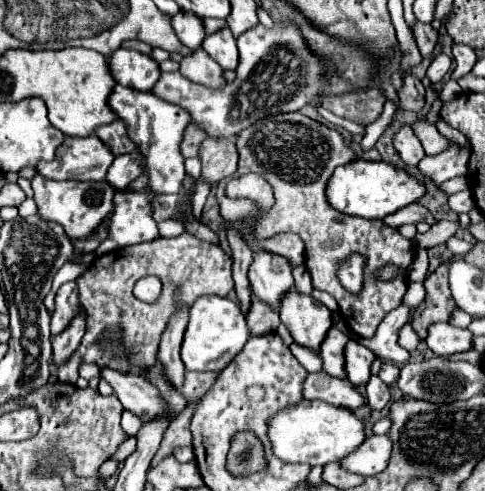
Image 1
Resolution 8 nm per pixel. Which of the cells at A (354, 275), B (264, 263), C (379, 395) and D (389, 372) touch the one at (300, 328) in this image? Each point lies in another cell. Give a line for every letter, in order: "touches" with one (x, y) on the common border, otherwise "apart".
A: apart
B: touches (282, 296)
C: apart
D: apart

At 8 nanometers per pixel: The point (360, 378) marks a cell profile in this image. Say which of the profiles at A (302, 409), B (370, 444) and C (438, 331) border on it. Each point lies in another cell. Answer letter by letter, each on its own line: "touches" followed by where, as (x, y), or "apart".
A: apart
B: apart
C: apart

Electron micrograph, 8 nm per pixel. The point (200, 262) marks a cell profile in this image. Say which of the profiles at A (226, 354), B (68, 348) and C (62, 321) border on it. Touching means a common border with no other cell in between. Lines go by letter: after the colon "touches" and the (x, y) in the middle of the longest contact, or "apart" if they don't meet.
A: touches (206, 295)
B: touches (81, 337)
C: touches (78, 293)

